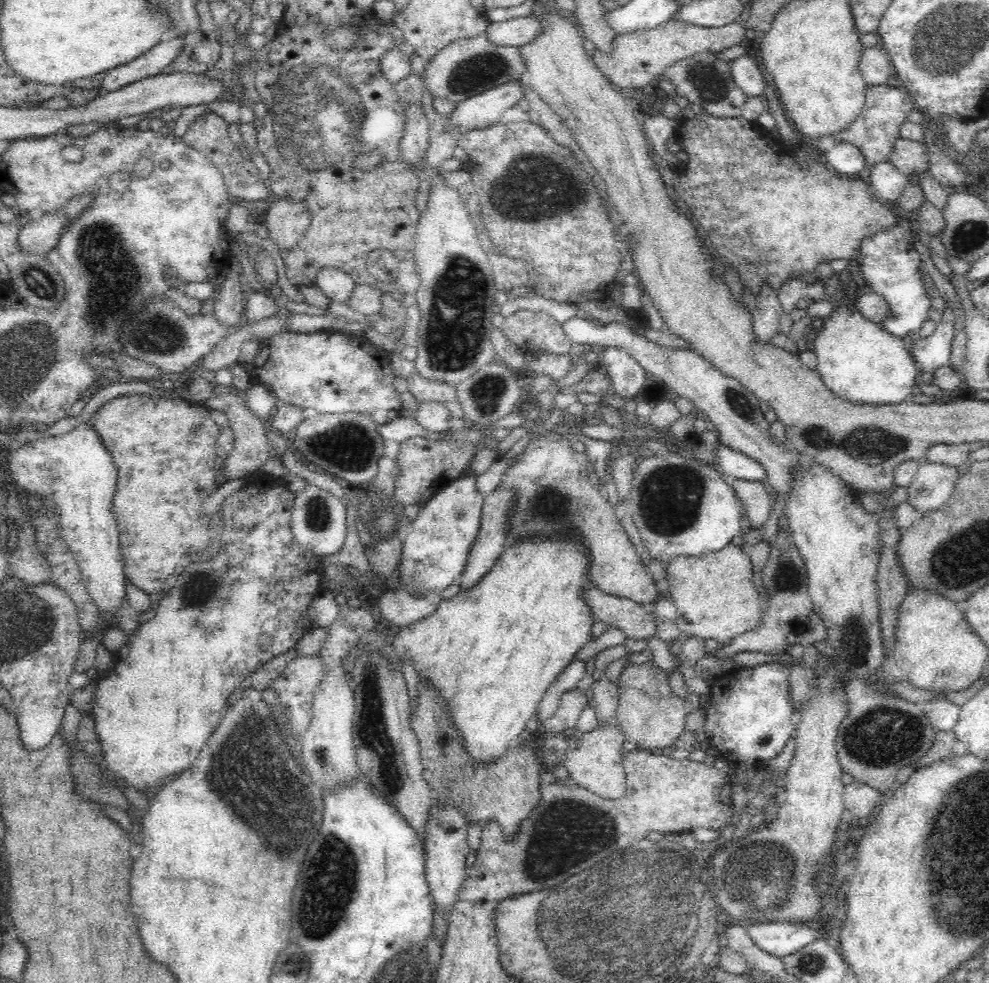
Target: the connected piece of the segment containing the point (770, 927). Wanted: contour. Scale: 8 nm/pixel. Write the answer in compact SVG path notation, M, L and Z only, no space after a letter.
M786 921L745 924L745 930L758 948L778 958L788 956L814 940L821 939L820 932L807 925Z

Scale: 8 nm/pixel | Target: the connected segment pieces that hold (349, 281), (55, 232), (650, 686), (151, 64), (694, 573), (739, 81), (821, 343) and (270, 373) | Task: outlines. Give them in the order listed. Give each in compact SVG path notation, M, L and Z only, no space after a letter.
M324 266L316 272L314 284L322 290L329 300L341 303L350 298L354 286L357 285L347 272L328 266Z
M78 196L69 200L59 211L44 213L38 221L30 220L22 226L18 234L18 249L24 253L44 255L50 252L60 234L64 232L64 224L70 218L76 218L80 210L95 203L91 196Z
M652 662L630 665L624 668L616 685L619 692L616 723L624 732L626 740L636 743L643 750L671 746L684 731L689 708L684 699L672 692L669 674Z
M174 37L163 39L134 61L105 71L104 79L97 87L101 93L112 92L127 84L158 74L164 66L168 66L173 59L178 57L178 54L181 54L183 45L187 41L189 40Z
M730 543L703 557L677 556L666 562L666 579L674 599L676 617L672 620L683 638L712 638L724 646L732 638L752 630L762 620L763 600L753 583L748 550Z
M748 55L738 57L730 62L730 75L744 94L763 97L763 75L756 64Z
M846 296L840 300L836 312L831 311L829 319L824 323L821 332L814 340L817 354L817 371L823 384L829 392L837 398L852 402L853 404L866 404L867 406L880 406L880 404L900 404L909 400L912 388L919 381L918 363L910 354L910 350L904 347L902 339L886 333L880 323L872 322L862 317L851 304L845 302Z
M333 330L315 333L280 331L257 341L259 352L252 360L241 364L249 371L251 383L258 382L268 387L278 401L303 410L314 409L319 414L368 414L377 425L387 424L404 415L399 394L393 386L397 376L389 364L390 353L373 345L364 335L340 334Z

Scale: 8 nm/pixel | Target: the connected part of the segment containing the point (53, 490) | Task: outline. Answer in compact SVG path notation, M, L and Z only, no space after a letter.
M86 423L82 424L78 430L62 436L41 440L29 439L22 448L8 455L6 464L8 465L6 474L10 474L18 487L27 492L39 494L43 498L43 504L57 512L58 525L62 531L61 537L78 561L92 602L96 604L100 612L112 618L126 601L126 577L118 540L120 532L114 515L110 511L112 496L116 492L116 467L114 467L112 456L108 454L104 444L100 441L98 433Z

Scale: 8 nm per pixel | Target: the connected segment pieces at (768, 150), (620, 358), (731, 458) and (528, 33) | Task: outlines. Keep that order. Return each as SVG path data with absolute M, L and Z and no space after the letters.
M706 111L694 114L692 118L683 118L674 134L675 139L679 142L681 149L688 155L688 161L684 164L682 174L674 174L668 177L672 189L678 196L678 200L682 200L686 208L692 214L692 220L698 221L700 228L706 232L710 244L716 250L716 256L720 258L720 262L724 266L724 273L728 268L733 268L738 274L742 288L751 293L755 298L760 292L762 285L770 285L774 291L777 290L790 279L800 279L805 272L816 273L816 268L820 263L829 263L833 260L844 258L850 259L859 250L861 242L868 237L874 236L877 232L890 230L897 224L898 214L886 206L878 203L873 196L871 186L867 181L866 173L858 176L848 176L848 178L840 178L836 176L836 171L831 170L818 155L810 153L813 163L809 170L802 169L798 164L792 161L788 149L781 141L776 141L757 121L749 121L744 117L738 118L718 118L712 116Z
M606 347L600 351L599 365L609 374L612 388L619 397L631 401L646 384L645 370L621 348Z
M724 444L716 450L715 462L712 466L735 479L761 481L766 484L766 475L758 462Z
M515 17L500 22L491 22L486 28L487 40L495 46L520 47L531 42L540 32L536 17Z

